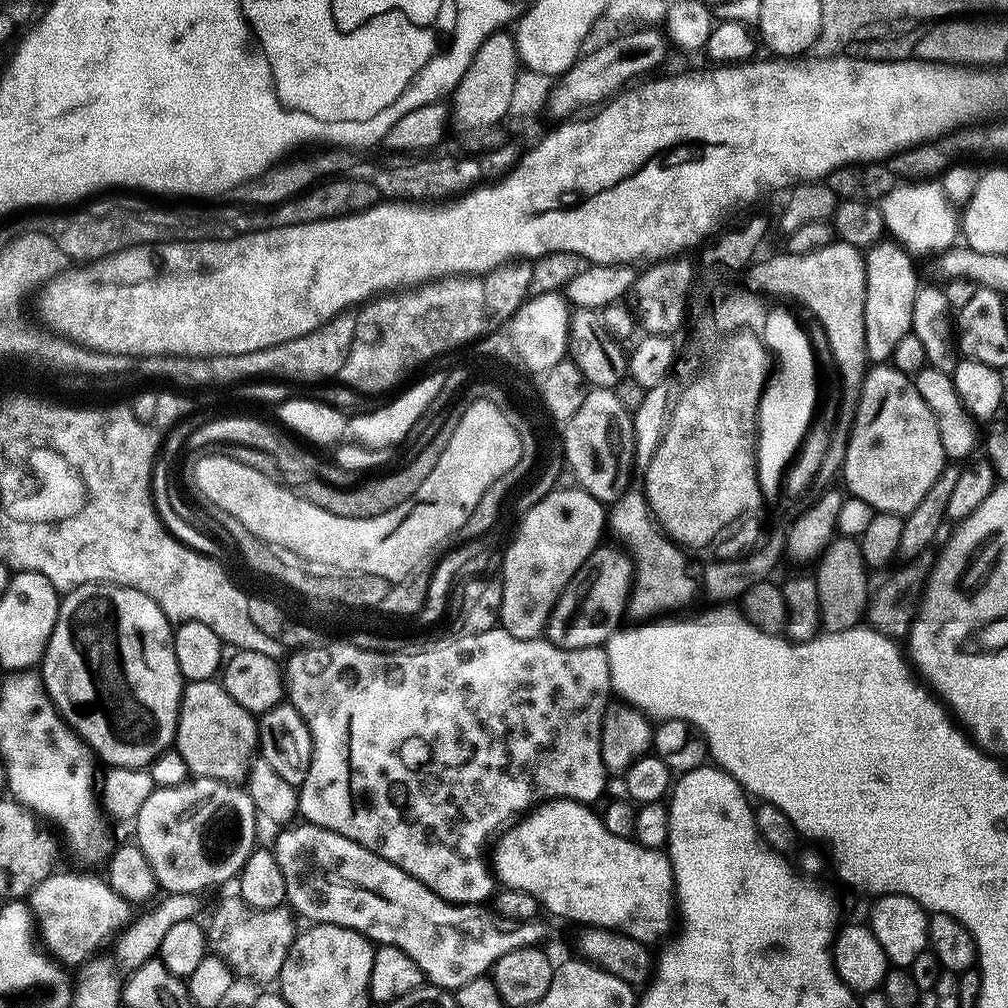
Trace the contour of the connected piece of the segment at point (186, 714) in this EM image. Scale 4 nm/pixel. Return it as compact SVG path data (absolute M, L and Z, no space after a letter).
M193 680L185 683L184 694L180 697L180 717L176 723L175 751L182 754L189 773L193 777L205 776L224 780L227 784L243 781L249 773L249 765L258 748L258 720L253 713L246 711L225 690L223 683L211 680Z

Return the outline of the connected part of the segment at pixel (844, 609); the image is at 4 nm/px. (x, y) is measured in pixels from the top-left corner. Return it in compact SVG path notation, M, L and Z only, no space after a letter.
M836 538L829 543L828 547L818 557L814 579L818 586L818 602L820 603L820 623L824 632L841 632L857 627L865 619L866 609L870 603L870 588L868 592L869 569L864 563L860 553L860 545L852 538Z

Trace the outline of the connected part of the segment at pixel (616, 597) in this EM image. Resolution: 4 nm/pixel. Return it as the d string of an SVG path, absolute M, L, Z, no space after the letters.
M604 542L597 546L565 586L548 619L546 638L551 644L559 648L598 648L607 645L621 627L620 619L626 616L628 601L632 598L636 565L631 551L616 544Z

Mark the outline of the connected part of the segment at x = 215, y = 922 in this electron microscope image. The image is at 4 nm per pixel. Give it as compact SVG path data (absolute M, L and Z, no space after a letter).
M239 898L222 901L212 916L212 925L208 924L206 928L211 951L239 979L241 976L244 980L257 980L260 984L267 980L275 981L294 943L293 917L284 911L283 907L251 908L246 901Z

